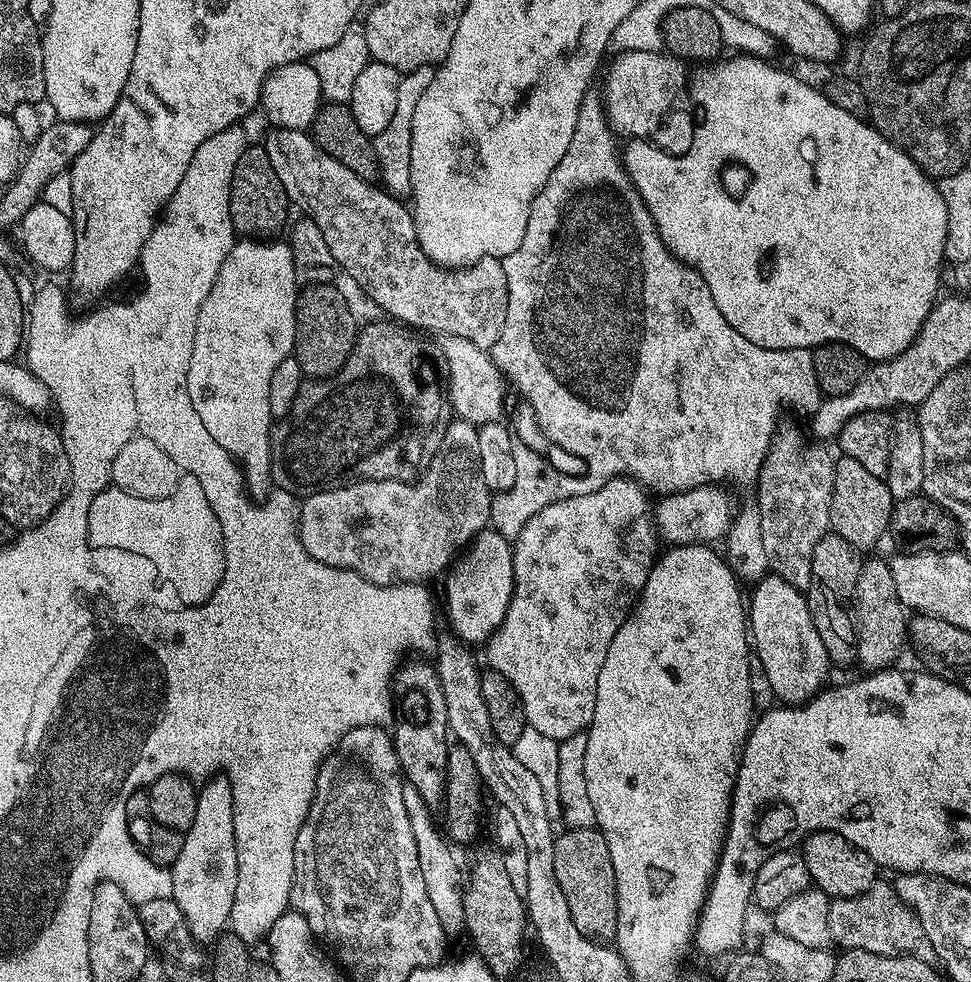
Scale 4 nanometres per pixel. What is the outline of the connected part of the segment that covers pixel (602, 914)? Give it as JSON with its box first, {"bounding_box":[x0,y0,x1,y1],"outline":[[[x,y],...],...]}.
{"bounding_box":[554,828,618,941],"outline":[[[568,828],[557,835],[554,874],[558,878],[558,886],[562,886],[562,894],[566,894],[574,926],[578,926],[578,930],[582,930],[590,940],[615,941],[618,926],[616,875],[610,862],[610,846],[599,828]]]}

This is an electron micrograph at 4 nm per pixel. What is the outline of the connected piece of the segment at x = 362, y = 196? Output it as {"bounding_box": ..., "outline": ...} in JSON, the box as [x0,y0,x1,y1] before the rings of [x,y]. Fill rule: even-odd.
{"bounding_box":[263,126,508,350],"outline":[[[276,126],[271,129],[263,148],[267,150],[270,163],[285,186],[286,194],[293,205],[301,208],[307,219],[313,220],[330,246],[330,254],[338,269],[345,268],[348,276],[387,314],[393,321],[404,326],[414,324],[430,332],[440,332],[444,336],[457,336],[474,342],[474,346],[490,350],[502,334],[508,309],[508,287],[503,263],[497,257],[487,256],[474,262],[468,268],[443,268],[435,264],[424,253],[416,237],[416,227],[412,221],[409,205],[397,200],[383,187],[373,181],[358,178],[354,170],[346,170],[338,158],[330,158],[312,141],[307,131],[298,128]]]}

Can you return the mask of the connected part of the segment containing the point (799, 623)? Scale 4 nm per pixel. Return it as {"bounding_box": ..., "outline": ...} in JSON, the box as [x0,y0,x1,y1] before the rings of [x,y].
{"bounding_box":[748,574,832,704],"outline":[[[775,574],[761,579],[753,592],[748,602],[750,636],[766,680],[781,703],[803,704],[827,685],[828,672],[832,670],[825,643],[814,626],[807,597]]]}

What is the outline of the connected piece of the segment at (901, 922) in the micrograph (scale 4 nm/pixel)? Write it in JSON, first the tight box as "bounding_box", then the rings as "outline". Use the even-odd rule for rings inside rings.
{"bounding_box":[830,882,933,960],"outline":[[[877,882],[857,896],[842,896],[830,906],[830,934],[833,945],[847,950],[870,950],[887,956],[916,956],[919,960],[933,959],[932,947],[920,925],[912,905],[896,892],[891,883]]]}

